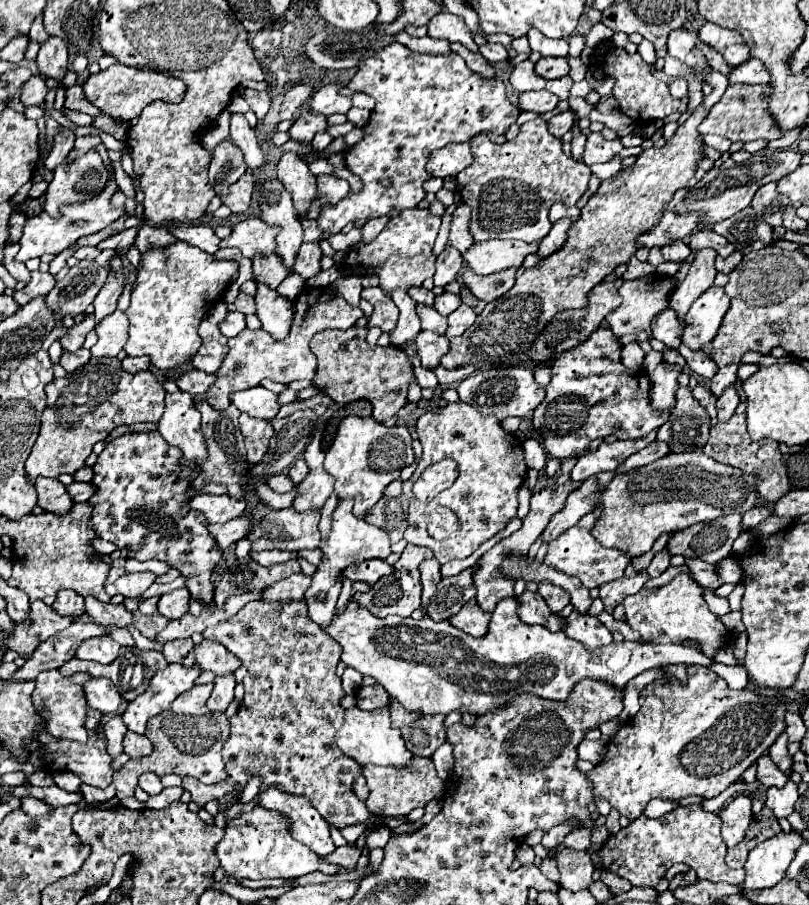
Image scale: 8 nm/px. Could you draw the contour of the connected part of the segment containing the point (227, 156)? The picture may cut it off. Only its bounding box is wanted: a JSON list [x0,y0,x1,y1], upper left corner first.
[209,140,247,194]

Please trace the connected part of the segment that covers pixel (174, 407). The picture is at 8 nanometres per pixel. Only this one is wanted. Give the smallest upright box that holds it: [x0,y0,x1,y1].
[157,390,207,466]

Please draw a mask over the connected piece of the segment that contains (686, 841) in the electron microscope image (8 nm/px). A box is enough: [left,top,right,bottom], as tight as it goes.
[599,804,745,886]

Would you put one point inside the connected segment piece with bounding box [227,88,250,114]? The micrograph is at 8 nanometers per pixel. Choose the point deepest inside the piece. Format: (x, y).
(237, 105)

